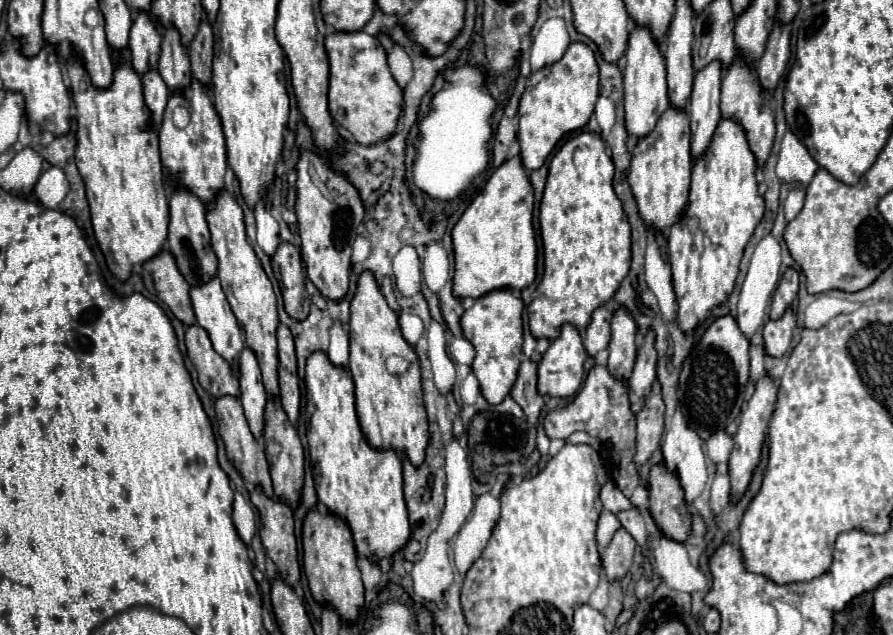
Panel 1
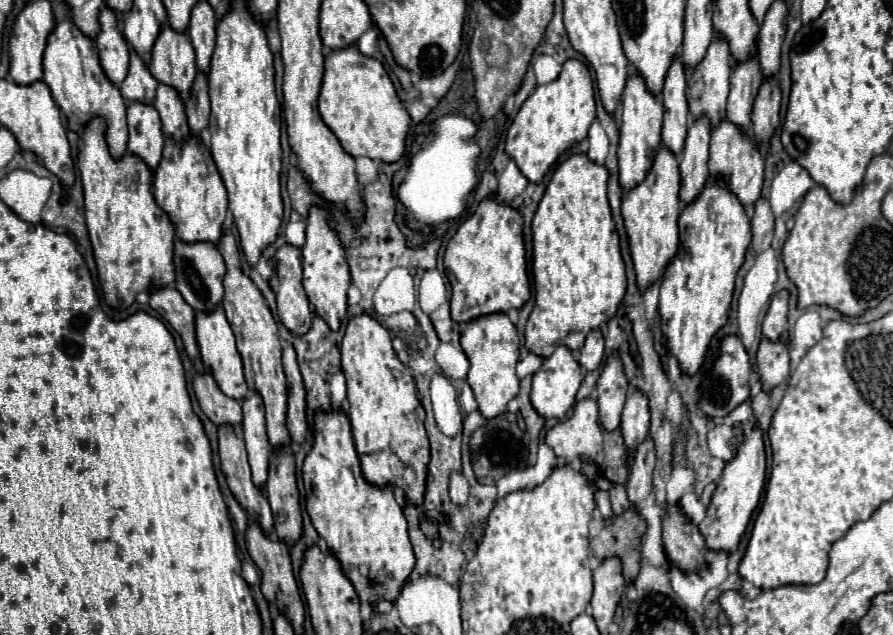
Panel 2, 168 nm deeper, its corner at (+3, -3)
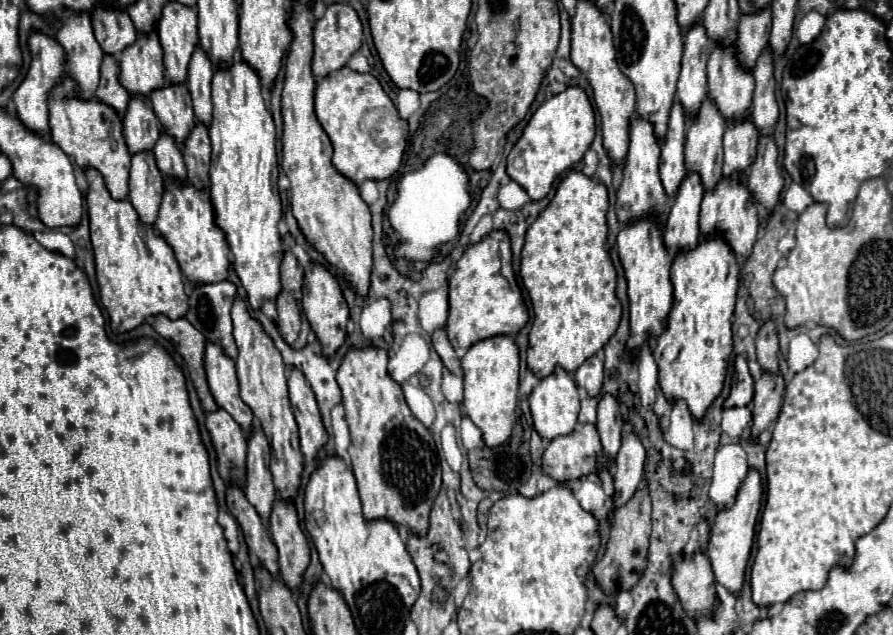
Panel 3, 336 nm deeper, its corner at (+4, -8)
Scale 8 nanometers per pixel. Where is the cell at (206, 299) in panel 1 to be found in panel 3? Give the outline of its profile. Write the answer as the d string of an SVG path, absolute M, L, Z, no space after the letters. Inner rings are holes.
M206 344L206 376L210 392L220 408L224 408L246 432L252 434L252 410L242 402L238 394L238 380L236 380L236 364L232 358L224 356L222 348L216 344Z

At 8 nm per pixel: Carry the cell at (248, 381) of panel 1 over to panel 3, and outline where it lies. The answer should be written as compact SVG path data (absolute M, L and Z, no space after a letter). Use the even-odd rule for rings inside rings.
M254 424L254 432L248 440L248 462L246 462L246 488L244 494L248 502L256 508L262 520L270 518L272 504L276 500L276 488L270 474L270 444L260 430L258 424Z

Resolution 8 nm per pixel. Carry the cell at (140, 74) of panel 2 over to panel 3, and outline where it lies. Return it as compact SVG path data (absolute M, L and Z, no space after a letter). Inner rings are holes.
M132 98L124 114L124 138L130 154L152 150L160 138L160 122L144 98Z

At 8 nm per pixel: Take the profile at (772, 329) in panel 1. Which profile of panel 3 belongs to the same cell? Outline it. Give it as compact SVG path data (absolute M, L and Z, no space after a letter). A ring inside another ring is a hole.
M764 372L760 380L756 380L754 402L752 402L754 422L750 440L756 440L778 418L782 406L782 392L784 392L784 378L780 374L772 376Z

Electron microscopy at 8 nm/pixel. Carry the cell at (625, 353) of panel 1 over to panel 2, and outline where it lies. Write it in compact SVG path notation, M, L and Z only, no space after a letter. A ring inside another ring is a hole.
M619 355L607 357L601 377L597 381L597 393L595 393L599 403L599 417L607 431L619 427L627 389L629 389L629 381L625 377L621 357Z

